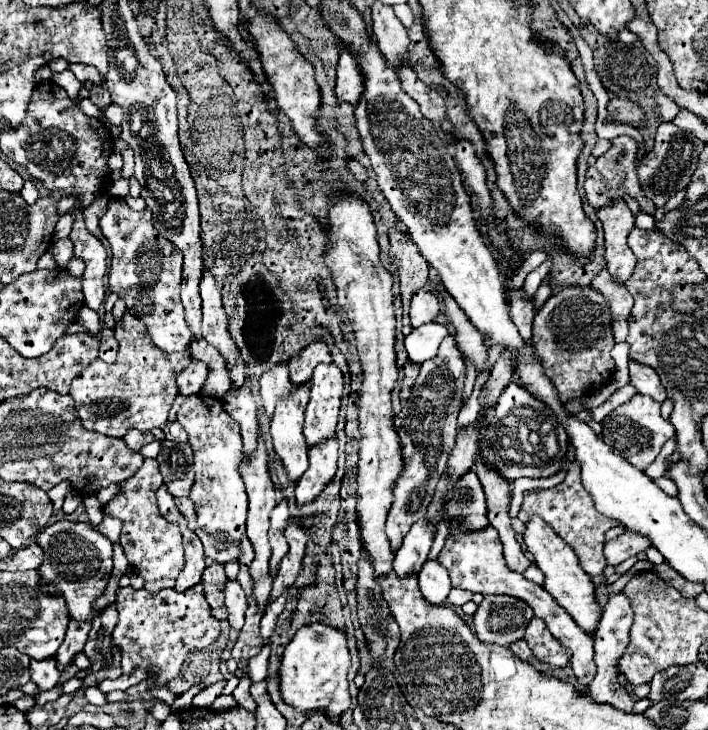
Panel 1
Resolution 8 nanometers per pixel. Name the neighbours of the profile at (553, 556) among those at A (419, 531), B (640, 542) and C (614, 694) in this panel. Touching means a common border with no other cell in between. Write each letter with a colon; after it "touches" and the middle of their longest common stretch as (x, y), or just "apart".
A: apart
B: apart
C: touches (598, 623)

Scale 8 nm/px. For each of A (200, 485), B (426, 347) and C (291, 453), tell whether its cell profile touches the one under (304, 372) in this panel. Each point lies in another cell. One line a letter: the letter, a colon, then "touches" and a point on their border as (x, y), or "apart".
A: apart
B: apart
C: touches (301, 382)

